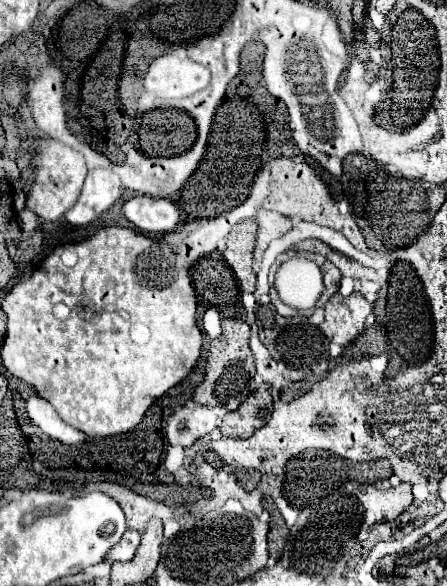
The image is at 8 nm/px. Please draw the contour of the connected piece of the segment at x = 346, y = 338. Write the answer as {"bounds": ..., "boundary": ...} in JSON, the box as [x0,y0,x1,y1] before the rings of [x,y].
{"bounds":[320,292,372,344],"boundary":[[[354,292],[350,296],[334,294],[326,302],[326,318],[320,324],[322,334],[336,344],[348,344],[364,330],[364,320],[372,312],[372,304],[360,294]]]}

